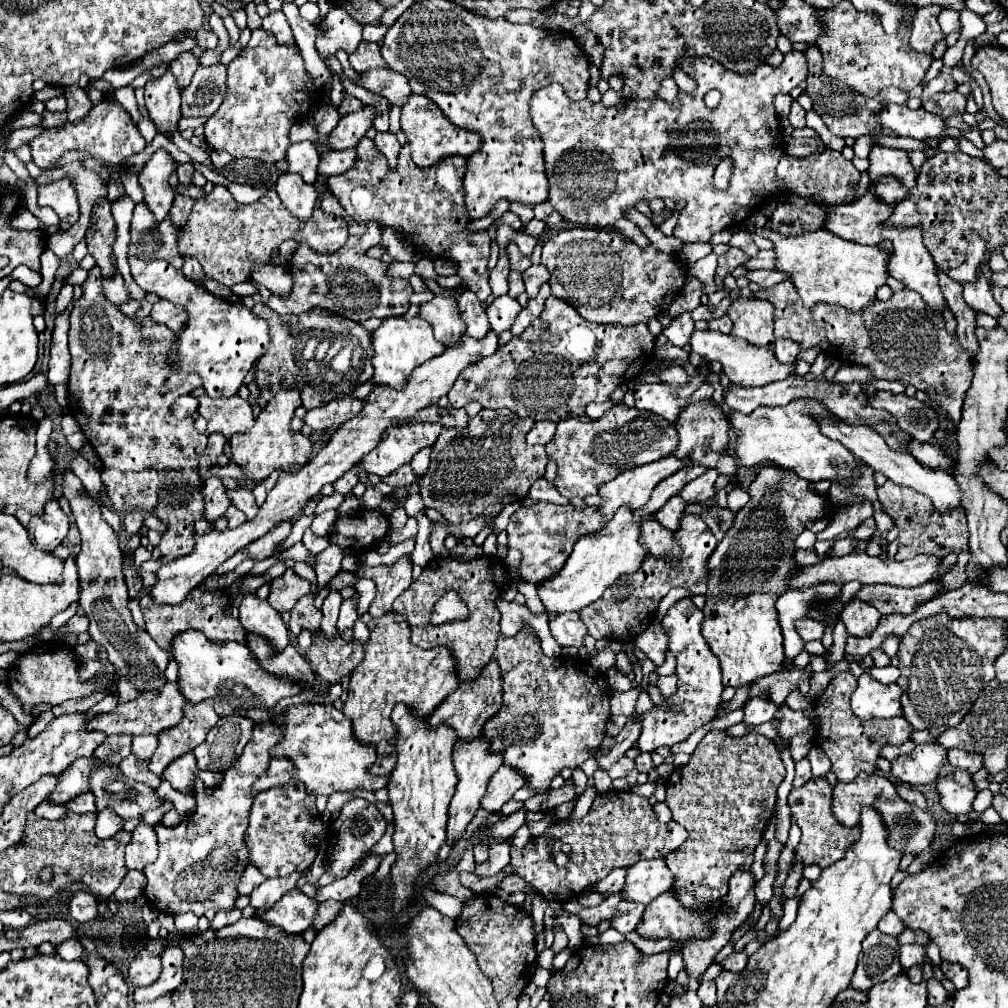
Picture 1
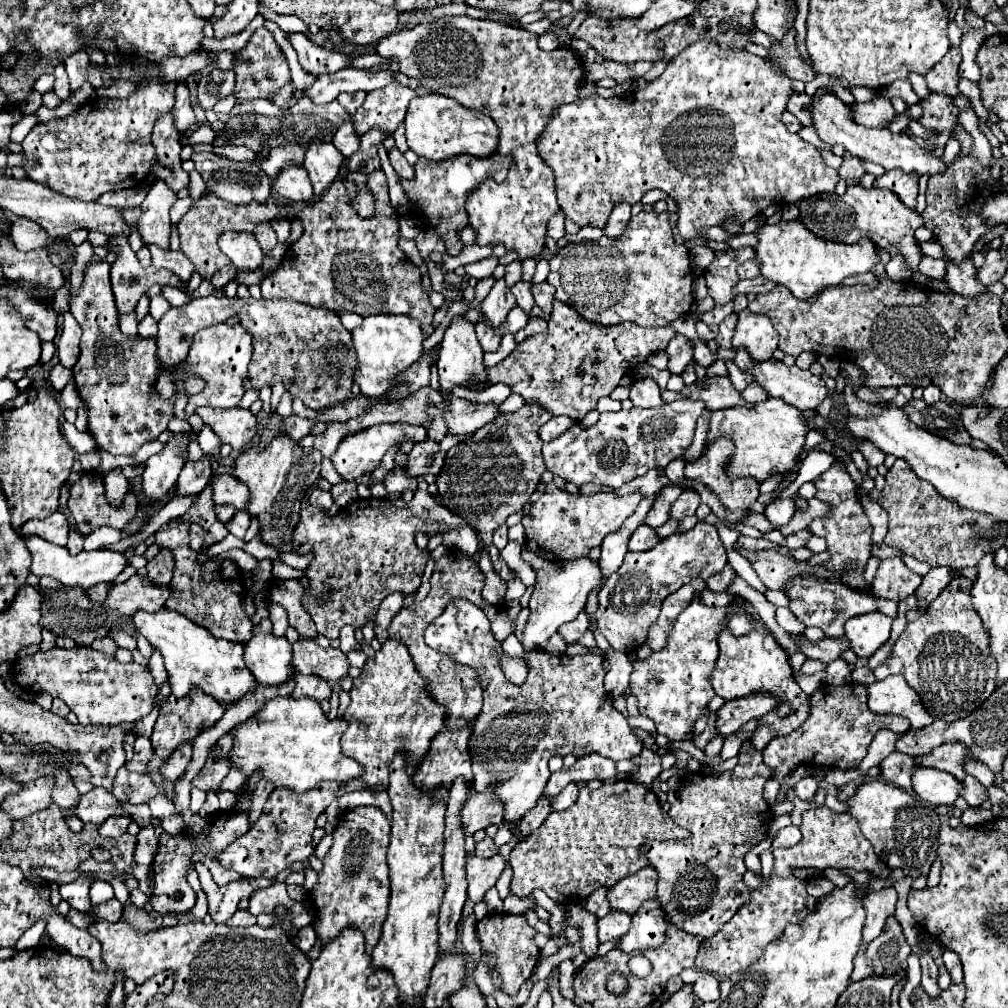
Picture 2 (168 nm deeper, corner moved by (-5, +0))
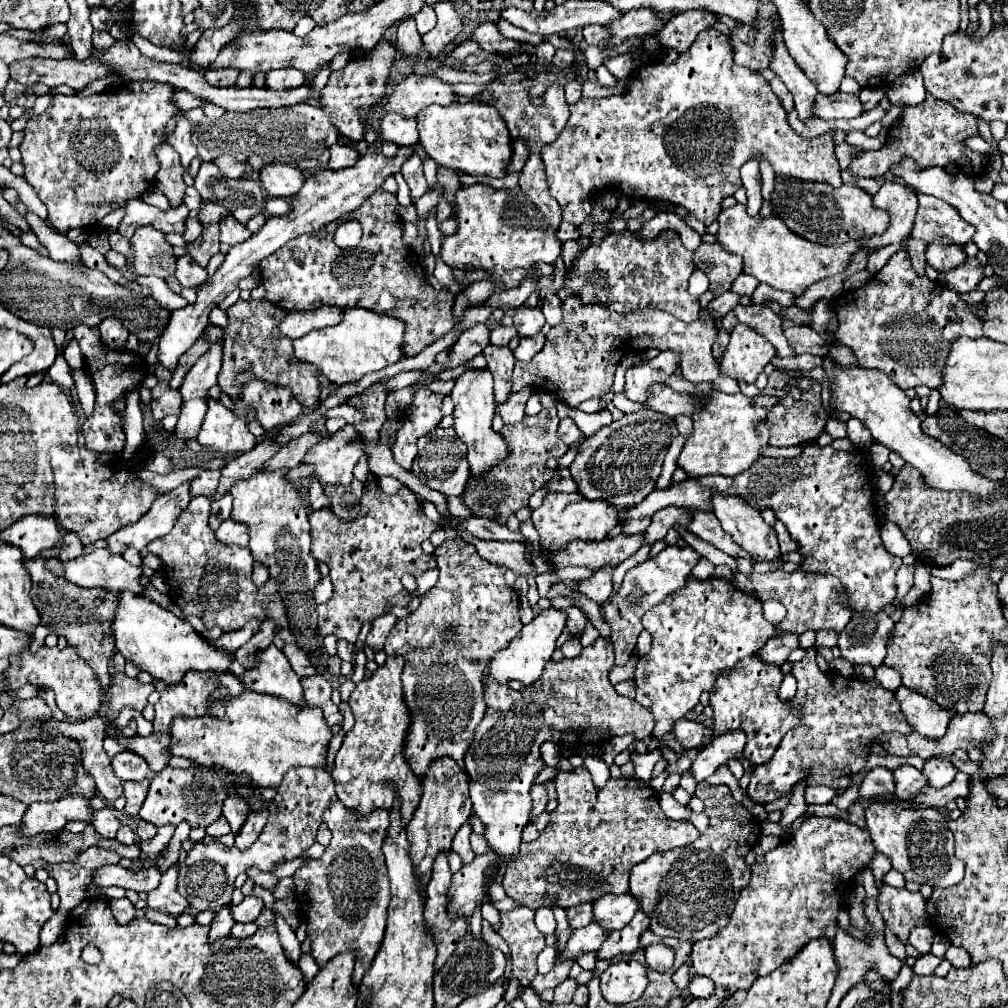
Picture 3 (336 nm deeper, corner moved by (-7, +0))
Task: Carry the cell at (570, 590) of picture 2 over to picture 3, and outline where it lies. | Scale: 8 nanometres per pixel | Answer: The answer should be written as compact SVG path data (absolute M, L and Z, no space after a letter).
M544 609L540 611L538 617L532 619L532 623L524 625L522 631L518 633L516 639L512 639L508 643L506 649L498 651L494 655L494 659L490 661L490 671L488 675L496 681L496 683L508 683L508 681L520 681L524 687L532 685L534 681L540 679L546 663L550 661L554 649L556 649L556 639L564 629L564 621L566 621L566 613L560 609Z

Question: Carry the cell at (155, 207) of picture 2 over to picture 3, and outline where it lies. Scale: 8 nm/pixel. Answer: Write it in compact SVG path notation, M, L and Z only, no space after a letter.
M138 227L130 241L134 249L130 271L134 275L158 275L162 279L174 275L176 259L172 255L172 245L162 231L154 227Z

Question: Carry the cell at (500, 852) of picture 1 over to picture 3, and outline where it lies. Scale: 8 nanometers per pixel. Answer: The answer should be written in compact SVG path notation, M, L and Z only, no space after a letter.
M490 853L478 855L470 865L464 865L458 873L452 875L448 889L446 911L454 917L470 917L476 905L486 897L484 891L484 871L490 865Z

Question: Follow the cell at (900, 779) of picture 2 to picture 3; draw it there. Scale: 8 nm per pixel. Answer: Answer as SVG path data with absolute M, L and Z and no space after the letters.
M876 767L870 773L866 773L866 777L862 779L858 799L874 801L874 799L880 799L884 795L890 795L892 791L894 791L894 779L892 779L890 771Z

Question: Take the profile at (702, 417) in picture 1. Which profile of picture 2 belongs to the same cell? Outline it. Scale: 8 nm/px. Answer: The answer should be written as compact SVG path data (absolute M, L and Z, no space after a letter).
M718 437L714 441L708 441L704 445L704 451L700 457L696 457L694 461L686 461L686 469L684 469L684 475L690 477L690 479L696 479L696 481L702 481L704 485L708 485L718 497L720 501L726 505L726 509L730 511L728 515L728 521L730 523L736 523L750 507L750 503L754 503L758 499L758 481L756 479L750 479L750 477L738 477L738 479L732 479L726 469L728 469L728 459L732 457L734 453L734 441L730 437Z

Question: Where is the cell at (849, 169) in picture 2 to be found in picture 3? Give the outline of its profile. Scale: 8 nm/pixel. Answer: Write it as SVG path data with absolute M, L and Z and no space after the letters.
M928 93L920 105L904 107L898 123L888 129L888 137L886 137L886 143L882 149L862 153L860 157L856 157L852 161L850 169L858 177L884 177L904 157L910 157L910 159L914 159L914 163L920 171L930 169L930 167L948 167L952 163L968 177L980 177L982 173L986 173L986 167L990 165L990 155L976 153L964 145L964 141L968 137L976 137L976 135L980 135L978 117L962 115L950 103L936 99L934 95Z

